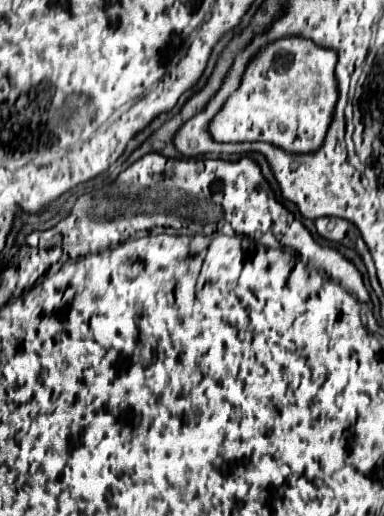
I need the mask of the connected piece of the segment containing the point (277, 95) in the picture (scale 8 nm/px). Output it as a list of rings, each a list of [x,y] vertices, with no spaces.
[[[288,37],[260,51],[248,65],[238,91],[214,117],[210,133],[216,141],[266,141],[286,151],[316,151],[332,119],[338,91],[334,81],[336,53],[316,47],[308,39]]]

